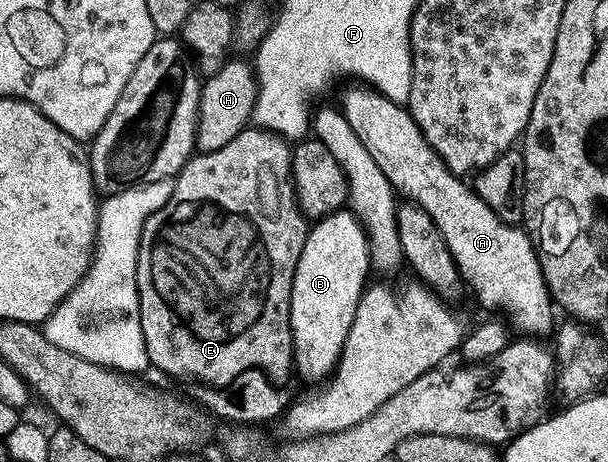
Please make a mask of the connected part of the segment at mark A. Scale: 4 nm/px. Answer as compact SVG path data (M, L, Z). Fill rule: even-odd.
M353 84L353 87L342 96L339 101L339 109L345 115L347 124L359 136L363 148L371 152L371 160L383 168L383 176L393 185L398 195L404 196L408 201L416 202L435 220L447 248L457 265L457 271L466 283L473 285L473 294L489 310L502 310L513 317L511 326L521 336L541 336L554 329L553 310L555 303L549 295L549 289L545 283L545 277L541 271L541 259L537 253L537 247L530 235L520 225L505 222L481 197L476 189L469 186L464 177L452 174L443 164L443 160L431 148L431 144L425 138L425 134L417 127L415 120L409 115L404 105L392 102L390 98L380 94L379 91L365 84Z

